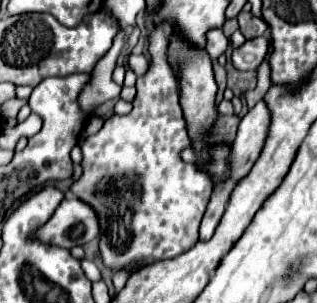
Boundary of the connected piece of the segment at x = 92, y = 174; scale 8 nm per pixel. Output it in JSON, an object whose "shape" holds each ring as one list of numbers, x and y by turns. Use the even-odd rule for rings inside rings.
{"shape":[[161,23,153,29,153,33,149,35,149,53,151,53,151,65,149,65,149,71,143,75,143,77,137,77,137,97,133,99,133,111,129,115,113,115,105,121,101,117,91,117,83,127,82,134,85,136,81,141,81,151,83,151,83,175,79,181,73,183,71,187,71,193,75,197,79,197,81,201,89,203,97,215,99,215,99,221,101,221,101,255,103,255,103,263,111,269,115,267,125,267,133,261,141,261,141,263,153,263,153,261,161,261,161,259,171,259,171,257,177,257,179,253,185,253,187,249,191,249,191,245,195,245,199,241,199,223,201,223,201,217,205,213,205,207,207,207,207,201,211,197,211,179,207,173,199,171,195,165,191,163,183,163,179,159,179,151,183,147,189,147,191,145,191,139,187,135,187,127,185,127,185,119,183,119,183,113,181,113,181,107,179,107,179,89,177,89,177,81,175,81,175,75,173,75,173,69,171,65,167,63,167,31,171,27,167,23]]}

